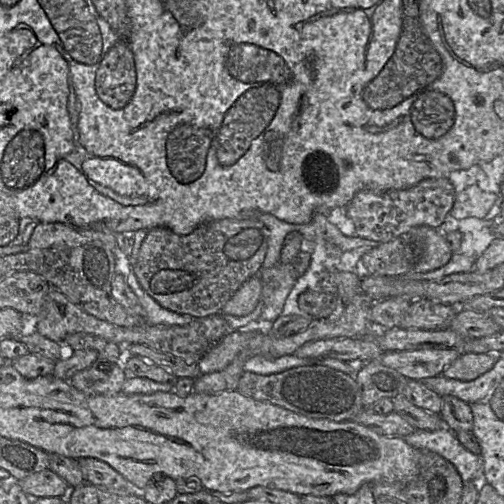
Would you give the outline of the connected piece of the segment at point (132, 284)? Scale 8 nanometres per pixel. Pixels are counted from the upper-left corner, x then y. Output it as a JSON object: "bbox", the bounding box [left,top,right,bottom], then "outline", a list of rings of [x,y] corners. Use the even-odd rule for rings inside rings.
{"bbox":[127,268,197,326],"outline":[[[134,268],[131,269],[127,279],[127,285],[130,287],[132,292],[138,298],[141,306],[145,310],[145,320],[150,325],[175,325],[185,326],[197,318],[182,315],[176,312],[170,311],[161,307],[151,296],[149,296],[140,286],[135,273]]]}

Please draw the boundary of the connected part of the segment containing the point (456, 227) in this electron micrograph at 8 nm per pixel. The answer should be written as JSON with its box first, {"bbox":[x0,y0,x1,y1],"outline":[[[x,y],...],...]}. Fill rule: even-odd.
{"bbox":[436,215,495,259],"outline":[[[448,215],[443,224],[436,229],[444,235],[451,231],[461,232],[462,241],[458,253],[477,259],[495,239],[491,224],[492,221],[486,219],[476,217],[456,219]]]}

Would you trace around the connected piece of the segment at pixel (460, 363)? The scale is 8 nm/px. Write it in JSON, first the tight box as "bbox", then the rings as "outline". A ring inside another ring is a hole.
{"bbox":[442,353,496,381],"outline":[[[462,353],[444,369],[442,376],[471,381],[492,369],[496,359],[496,353]]]}

